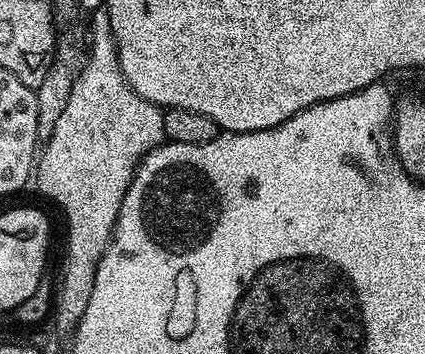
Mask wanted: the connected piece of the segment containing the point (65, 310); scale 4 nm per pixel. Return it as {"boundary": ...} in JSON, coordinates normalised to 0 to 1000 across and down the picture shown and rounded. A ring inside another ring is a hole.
{"boundary":[[[205,85],[205,113],[209,155],[198,155],[191,206],[167,249],[167,282],[158,282],[122,390],[104,404],[82,458],[82,525],[87,514],[99,554],[118,559],[153,602],[153,638],[162,647],[153,766],[144,774],[144,811],[132,811],[120,884],[122,907],[134,907],[153,949],[181,929],[205,859],[214,859],[224,768],[266,675],[266,647],[322,466],[391,398],[381,302],[336,282],[299,237],[261,85],[252,96]]]}

